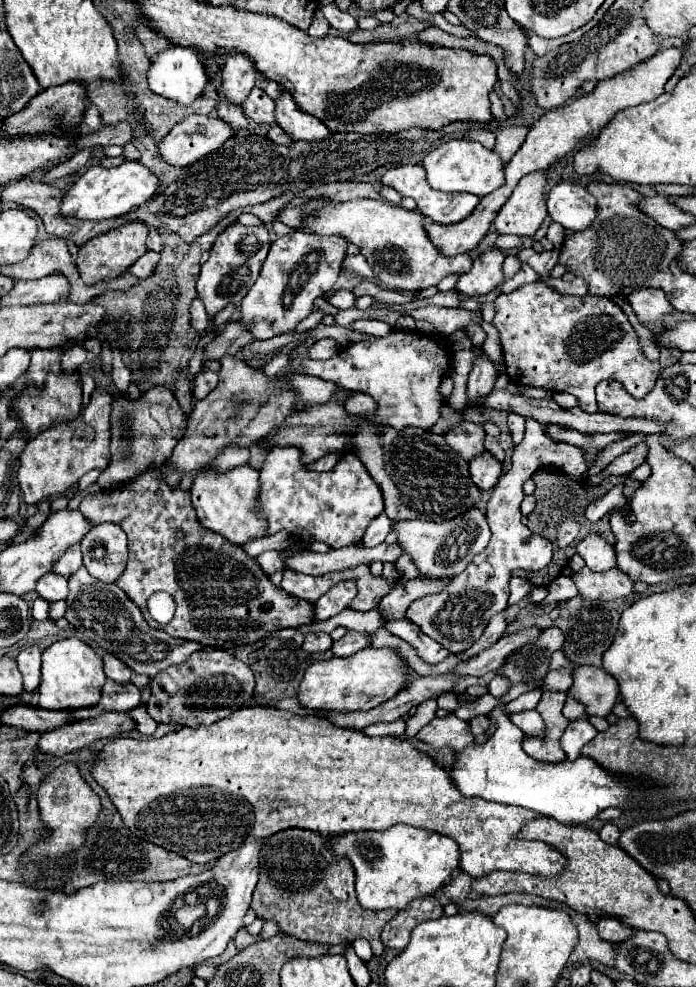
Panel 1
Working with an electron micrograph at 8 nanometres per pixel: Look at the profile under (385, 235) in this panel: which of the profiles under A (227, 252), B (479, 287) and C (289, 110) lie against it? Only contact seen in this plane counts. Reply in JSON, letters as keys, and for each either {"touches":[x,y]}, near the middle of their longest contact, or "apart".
{"A":"apart","B":{"touches":[469,269]},"C":"apart"}

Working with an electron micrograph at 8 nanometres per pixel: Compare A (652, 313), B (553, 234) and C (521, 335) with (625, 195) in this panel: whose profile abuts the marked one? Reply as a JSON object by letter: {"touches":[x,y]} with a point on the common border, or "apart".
{"A":{"touches":[648,288]},"B":{"touches":[562,240]},"C":{"touches":[599,296]}}

